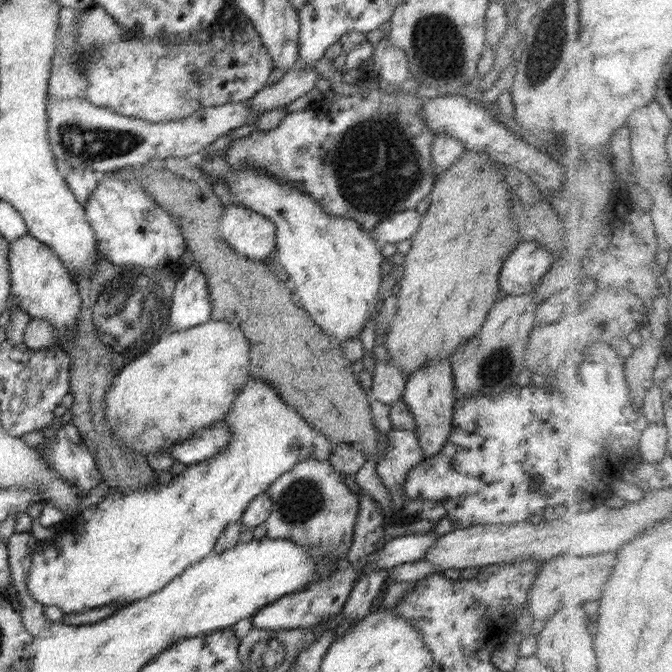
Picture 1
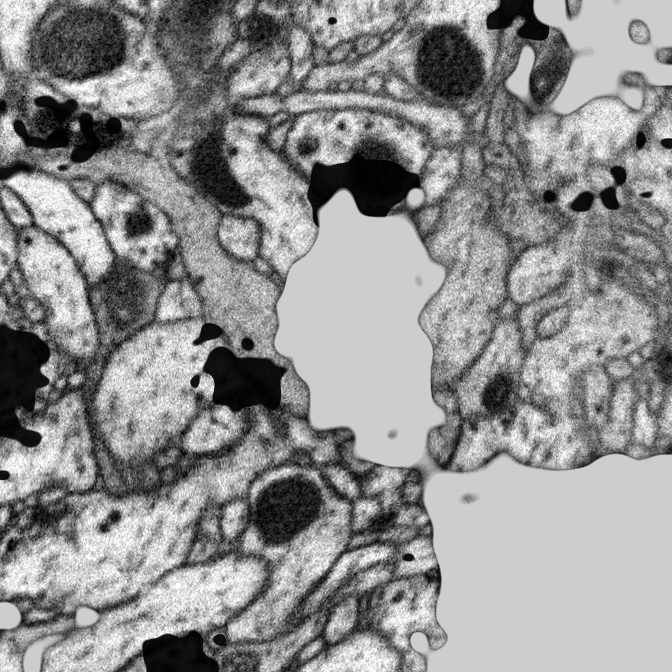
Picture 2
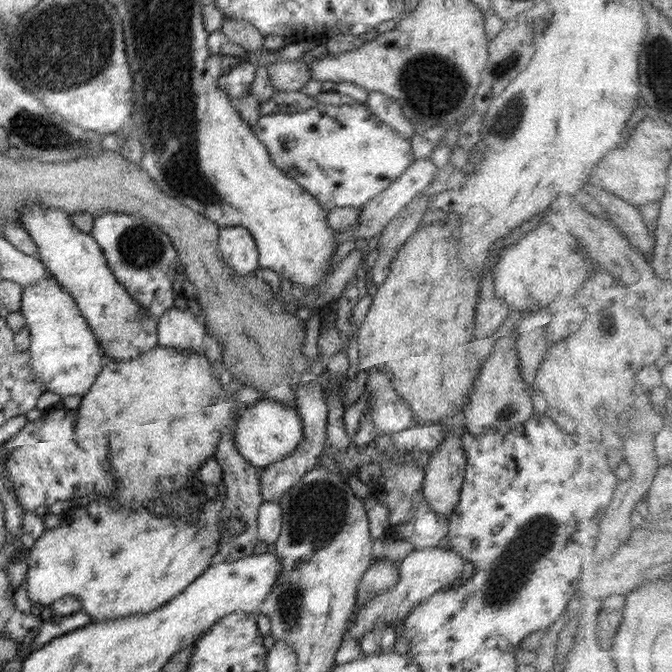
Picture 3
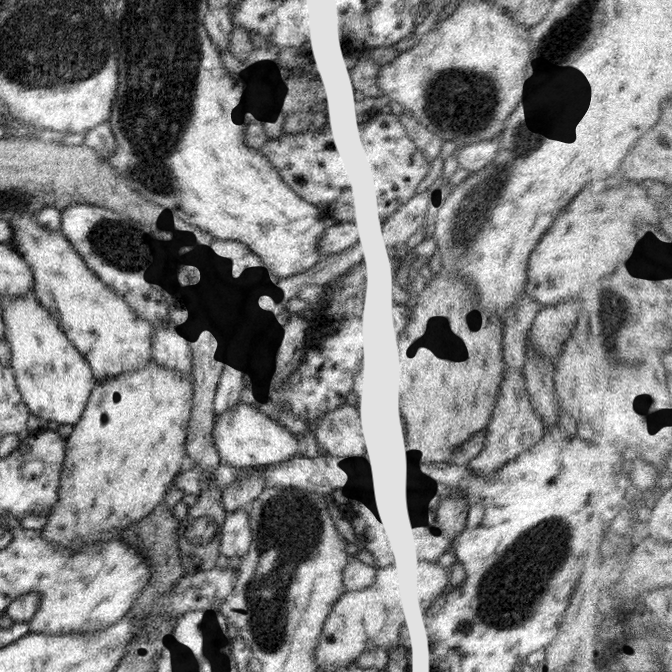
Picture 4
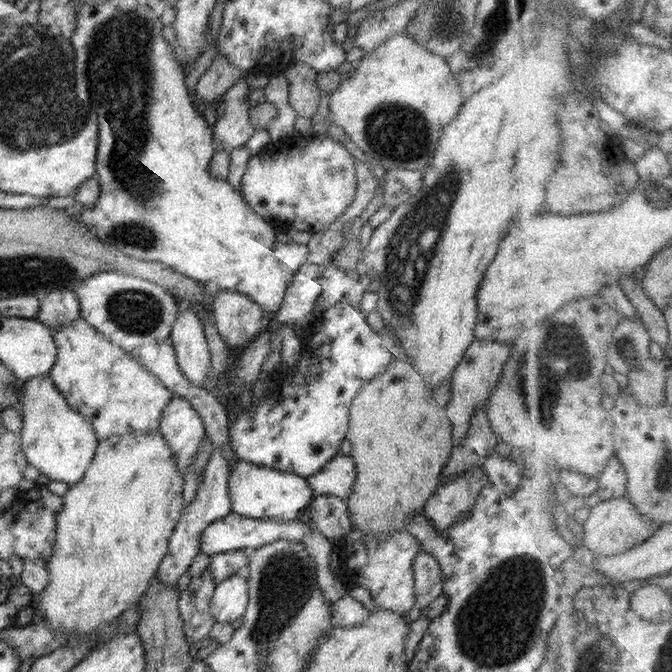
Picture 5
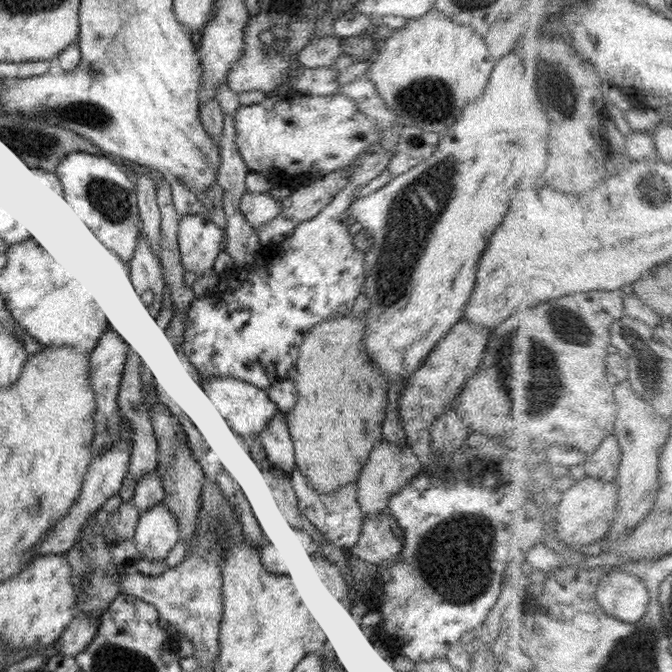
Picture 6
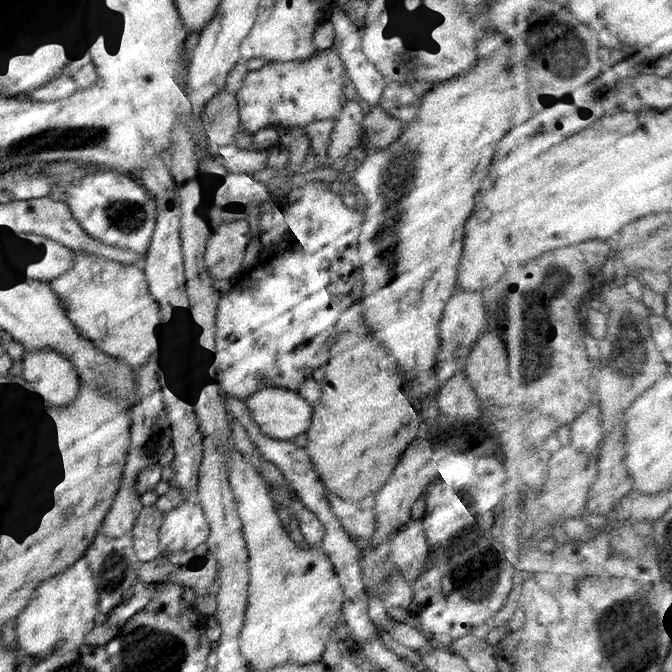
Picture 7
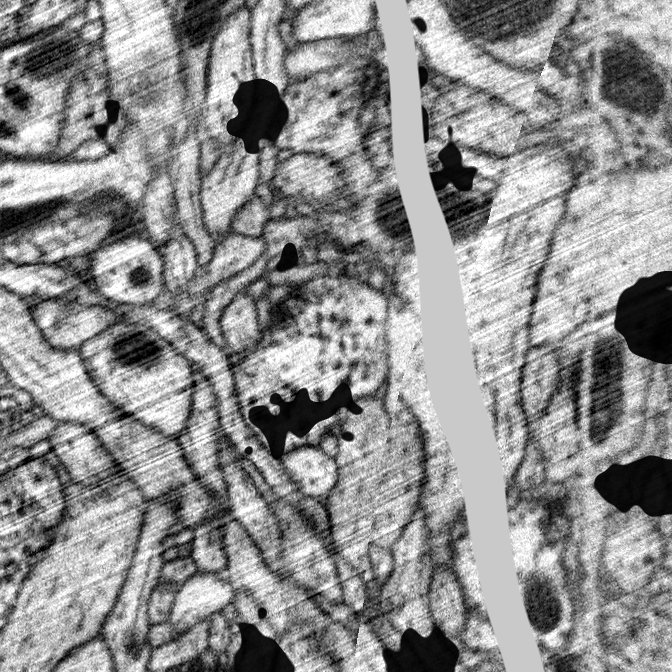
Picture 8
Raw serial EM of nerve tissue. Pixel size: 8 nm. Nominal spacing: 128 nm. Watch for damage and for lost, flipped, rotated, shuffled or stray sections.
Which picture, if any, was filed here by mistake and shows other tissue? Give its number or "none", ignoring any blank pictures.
none

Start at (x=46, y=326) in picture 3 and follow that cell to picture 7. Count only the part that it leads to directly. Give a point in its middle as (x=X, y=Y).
(x=52, y=377)

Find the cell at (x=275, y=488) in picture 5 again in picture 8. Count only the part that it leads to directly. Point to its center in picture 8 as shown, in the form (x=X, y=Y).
(x=315, y=471)

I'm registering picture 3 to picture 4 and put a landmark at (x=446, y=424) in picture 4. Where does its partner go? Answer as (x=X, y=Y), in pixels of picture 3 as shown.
(x=434, y=407)

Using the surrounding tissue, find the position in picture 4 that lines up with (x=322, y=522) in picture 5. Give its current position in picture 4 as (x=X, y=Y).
(x=326, y=479)

